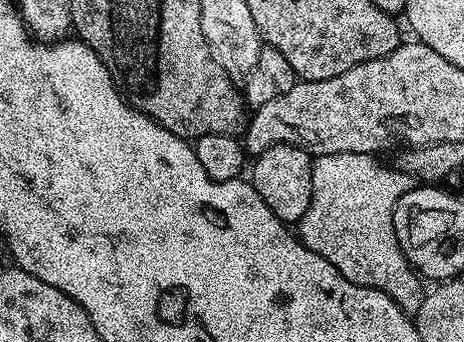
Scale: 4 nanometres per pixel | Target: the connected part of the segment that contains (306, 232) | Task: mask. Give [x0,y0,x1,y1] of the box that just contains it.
[298,154,426,316]

